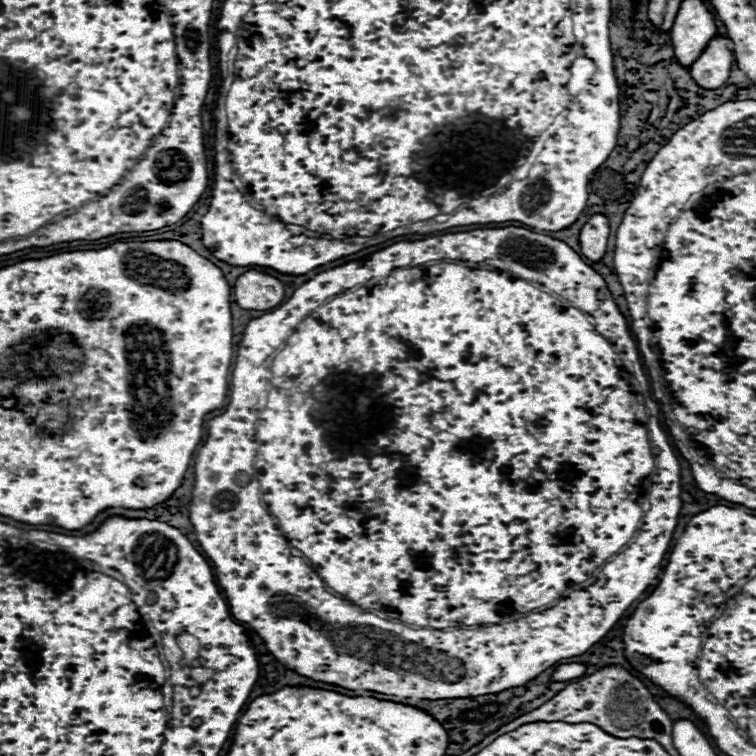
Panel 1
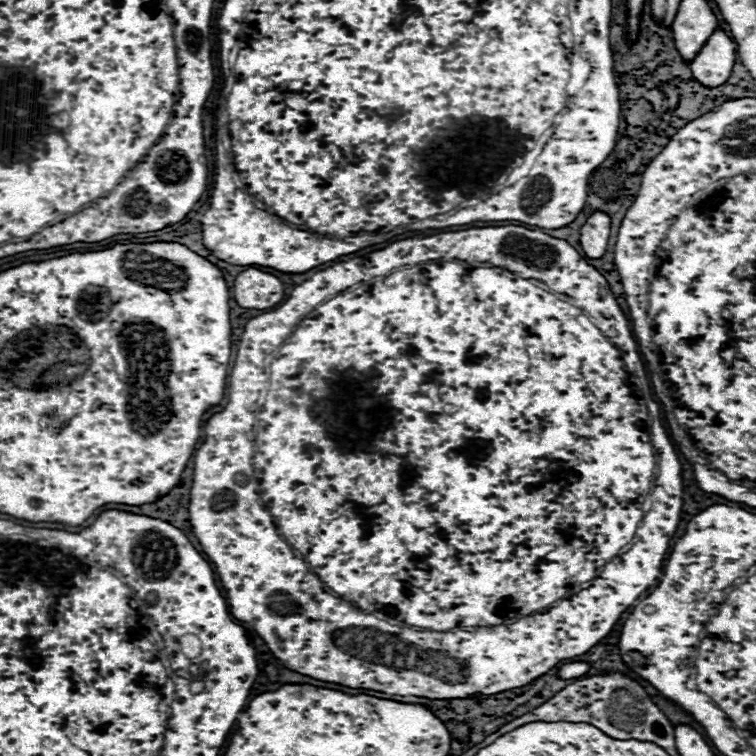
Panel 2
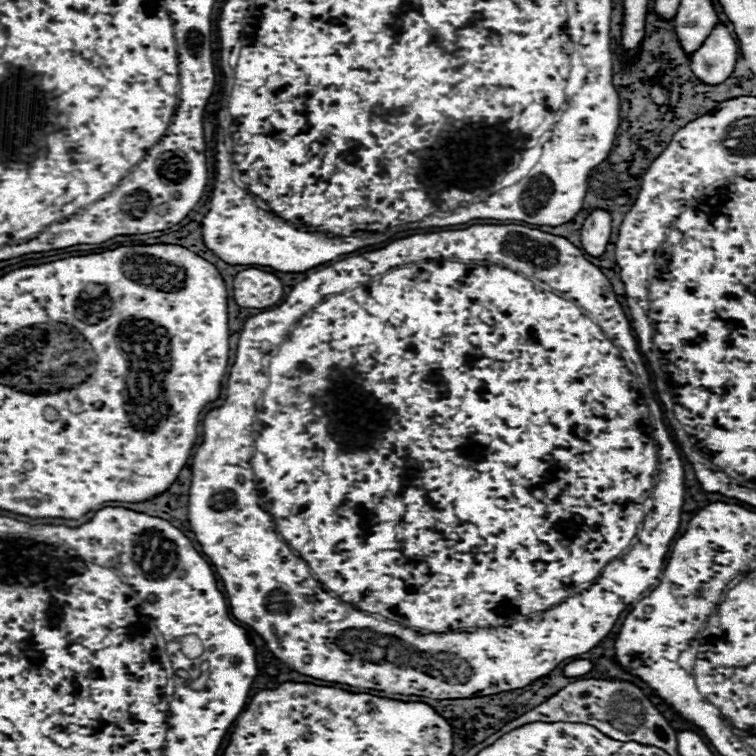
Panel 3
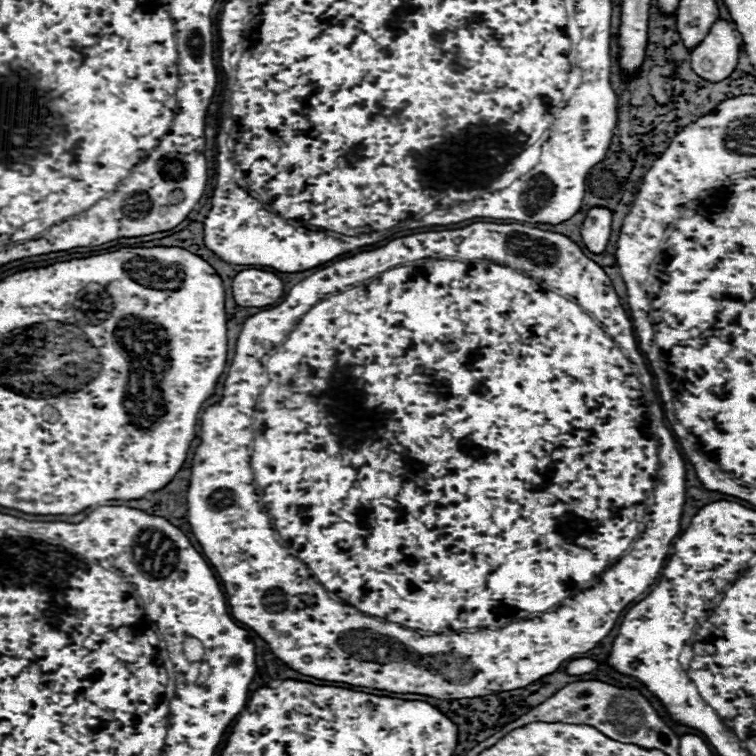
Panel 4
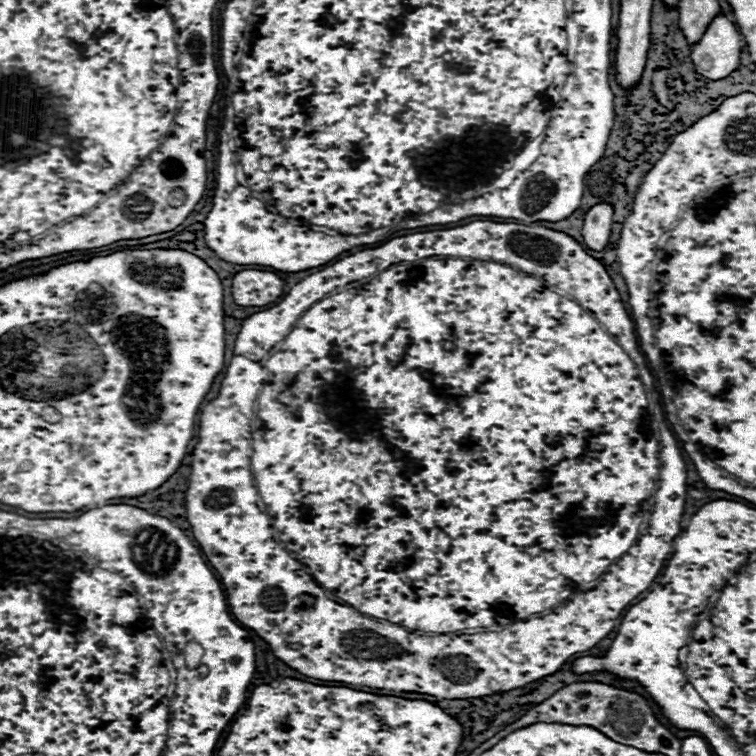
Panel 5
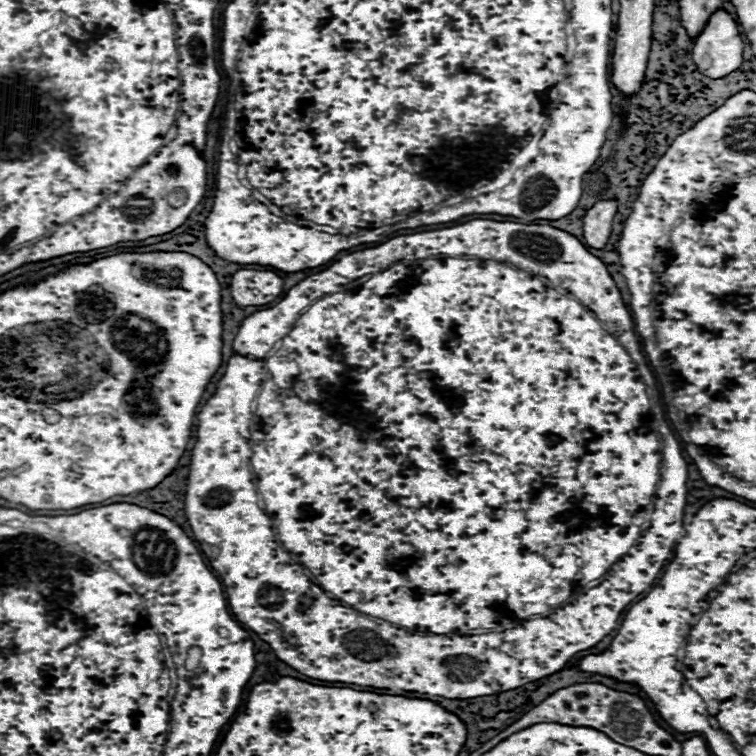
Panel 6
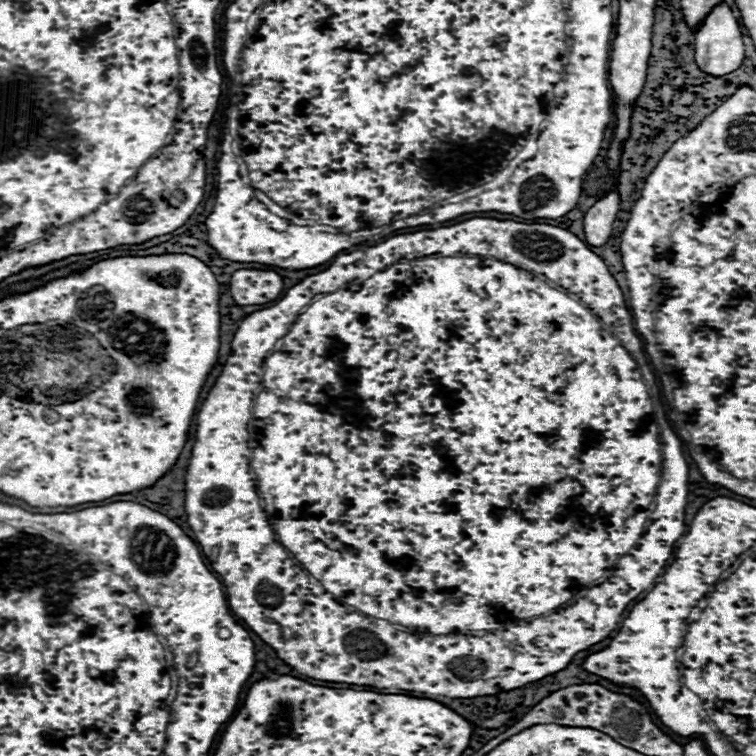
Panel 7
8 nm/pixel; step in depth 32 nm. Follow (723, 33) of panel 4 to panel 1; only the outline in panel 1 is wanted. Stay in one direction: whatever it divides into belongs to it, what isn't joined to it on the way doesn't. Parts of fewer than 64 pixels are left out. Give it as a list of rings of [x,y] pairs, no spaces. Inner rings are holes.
[[[716,34],[702,52],[702,56],[690,68],[690,76],[700,88],[718,90],[726,84],[732,64],[734,56],[730,52],[730,40]]]

